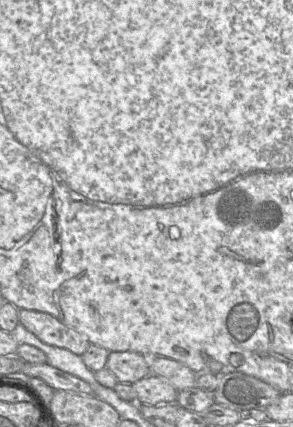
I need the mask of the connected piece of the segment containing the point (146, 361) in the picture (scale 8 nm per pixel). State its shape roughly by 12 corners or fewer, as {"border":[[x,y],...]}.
{"border":[[110,352],[106,368],[118,383],[150,374],[150,359],[137,352]]}

